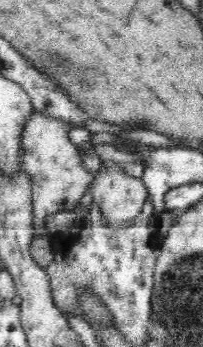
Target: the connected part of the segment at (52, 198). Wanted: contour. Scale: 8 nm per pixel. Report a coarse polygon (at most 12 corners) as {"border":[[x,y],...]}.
{"border":[[32,113],[22,134],[34,239],[77,208],[95,178],[70,128],[111,137],[122,126]]}

